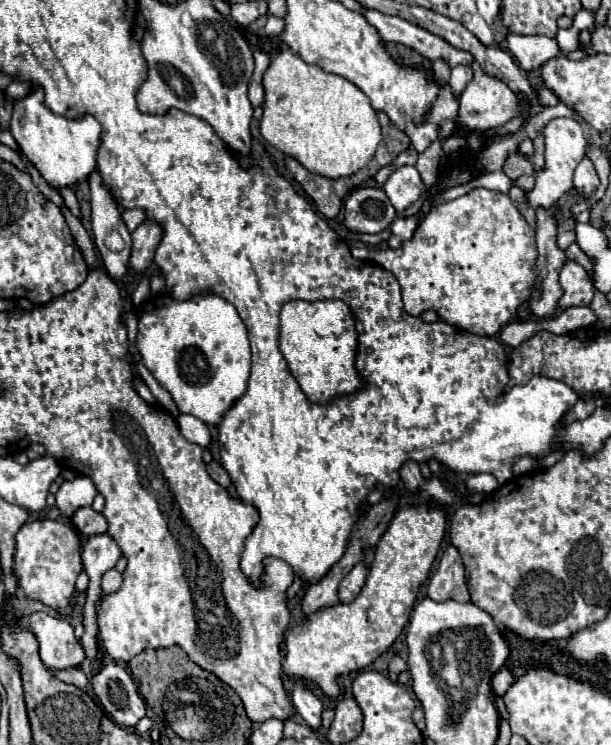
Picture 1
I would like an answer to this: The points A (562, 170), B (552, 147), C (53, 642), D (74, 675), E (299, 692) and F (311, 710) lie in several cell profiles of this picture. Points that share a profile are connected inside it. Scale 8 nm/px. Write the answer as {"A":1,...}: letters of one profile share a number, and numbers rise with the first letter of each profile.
{"A":1,"B":1,"C":2,"D":3,"E":4,"F":4}

